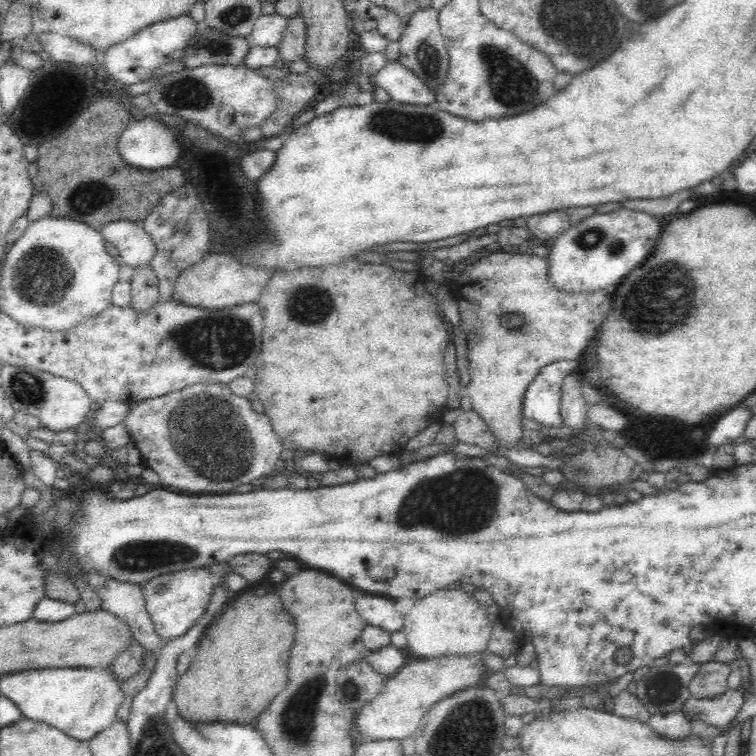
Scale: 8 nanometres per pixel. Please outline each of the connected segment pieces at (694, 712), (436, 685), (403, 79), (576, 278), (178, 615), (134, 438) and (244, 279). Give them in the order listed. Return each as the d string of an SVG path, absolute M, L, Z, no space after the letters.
M742 686L739 690L728 689L720 696L703 699L690 697L681 712L690 724L694 720L701 720L711 727L729 726L739 713L744 702Z
M458 655L451 657L429 658L407 662L393 677L387 677L380 692L370 702L360 707L353 730L360 733L361 744L378 740L402 741L413 737L421 727L425 712L436 702L464 690L468 686L481 685L488 669L480 658L477 662Z
M388 61L376 74L370 76L372 83L383 88L394 102L409 105L436 105L437 96L426 83L412 71L396 61Z
M620 208L610 213L595 212L573 224L549 242L548 279L565 294L612 294L622 280L652 255L662 230L662 218L643 211Z
M202 567L155 576L142 584L147 613L153 620L155 631L164 642L182 636L202 616L212 596L215 582L216 576Z
M198 384L188 386L183 390L178 390L174 393L166 394L162 397L150 398L138 402L137 407L132 408L126 416L123 423L127 426L130 433L131 441L136 445L140 452L141 462L151 468L160 477L159 484L162 484L164 489L174 490L186 494L213 495L232 492L234 488L241 484L250 484L259 478L267 478L277 474L276 463L280 460L280 455L284 448L283 440L274 432L272 422L266 414L260 414L252 409L250 400L233 394L229 390L229 386L222 384Z
M210 254L198 265L190 266L182 272L174 284L173 299L203 310L224 310L241 304L256 303L270 276L272 272L268 272L268 269L245 266L225 254Z

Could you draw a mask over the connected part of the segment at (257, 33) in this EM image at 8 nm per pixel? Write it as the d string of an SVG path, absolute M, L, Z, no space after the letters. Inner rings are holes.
M266 9L257 19L250 36L250 45L260 47L277 47L287 29L289 18Z

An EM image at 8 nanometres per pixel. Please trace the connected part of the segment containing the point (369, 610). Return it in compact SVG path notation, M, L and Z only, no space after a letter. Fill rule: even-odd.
M356 592L354 594L354 609L358 611L362 620L366 622L367 625L374 625L383 627L386 632L396 632L398 628L403 628L403 618L404 614L400 613L396 606L394 606L395 600L381 596L380 594Z

